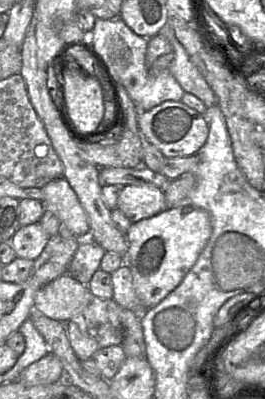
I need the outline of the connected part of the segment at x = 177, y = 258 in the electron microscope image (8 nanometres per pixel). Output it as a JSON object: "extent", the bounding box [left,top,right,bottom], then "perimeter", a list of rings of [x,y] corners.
{"extent":[123,205,212,308],"perimeter":[[[191,205],[166,209],[149,218],[132,223],[124,234],[128,250],[123,255],[133,278],[133,288],[141,305],[152,308],[158,305],[183,280],[196,263],[212,233],[207,211]]]}

